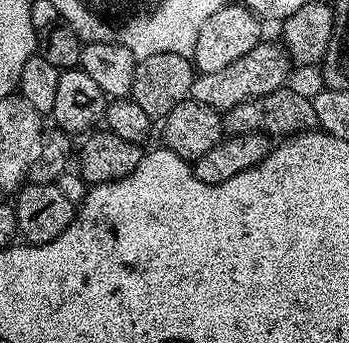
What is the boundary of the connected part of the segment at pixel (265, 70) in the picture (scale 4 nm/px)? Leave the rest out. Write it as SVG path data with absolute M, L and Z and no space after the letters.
M262 41L246 53L246 57L238 57L238 61L230 61L223 69L215 73L199 73L190 85L190 98L198 101L198 105L206 105L218 112L234 109L234 105L242 105L242 101L250 101L254 97L266 97L266 93L274 93L285 86L288 80L290 56L279 42Z

